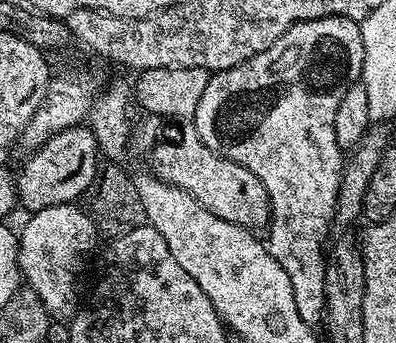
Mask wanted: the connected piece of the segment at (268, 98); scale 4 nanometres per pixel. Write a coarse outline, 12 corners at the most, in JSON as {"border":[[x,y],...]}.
{"border":[[298,22],[211,73],[200,141],[270,201],[300,320],[326,313],[362,27]]}

